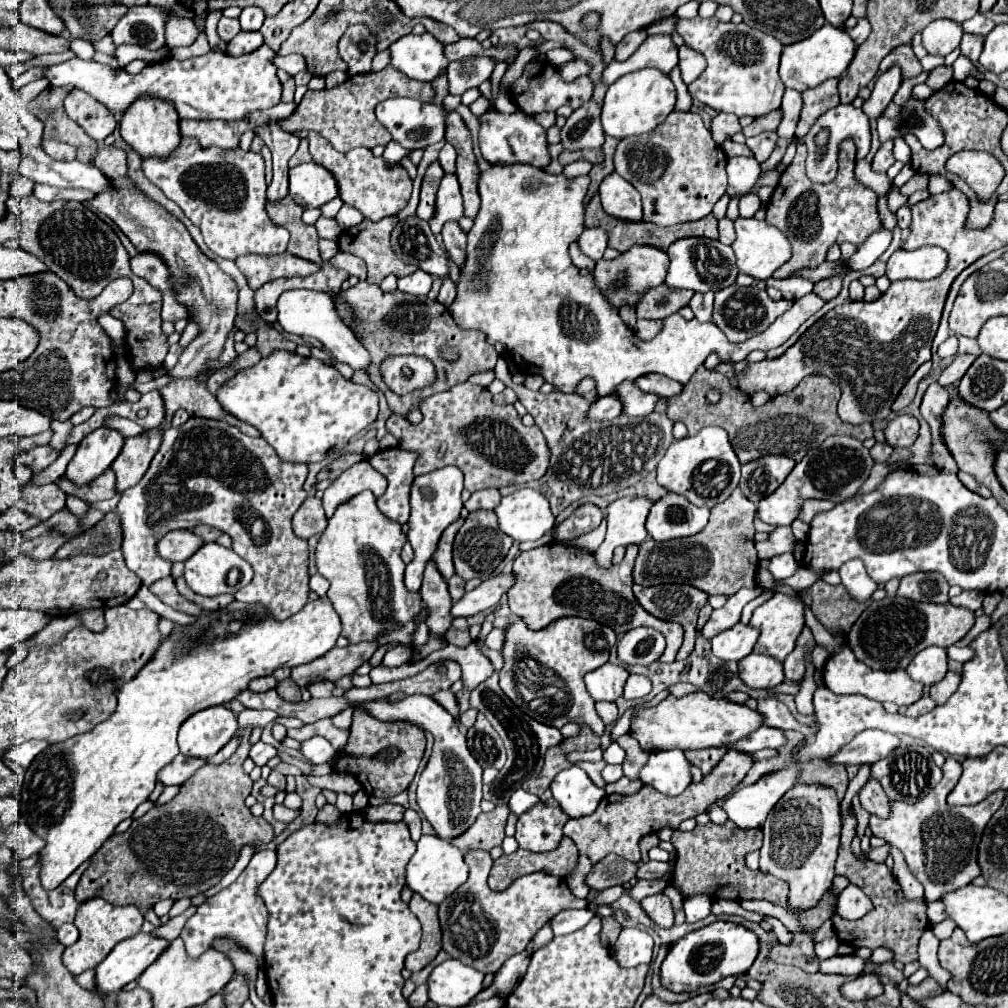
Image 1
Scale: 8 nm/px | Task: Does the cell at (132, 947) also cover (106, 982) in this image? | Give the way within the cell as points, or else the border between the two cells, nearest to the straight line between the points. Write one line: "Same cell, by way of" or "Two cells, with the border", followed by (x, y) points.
Same cell, by way of (122, 966)

